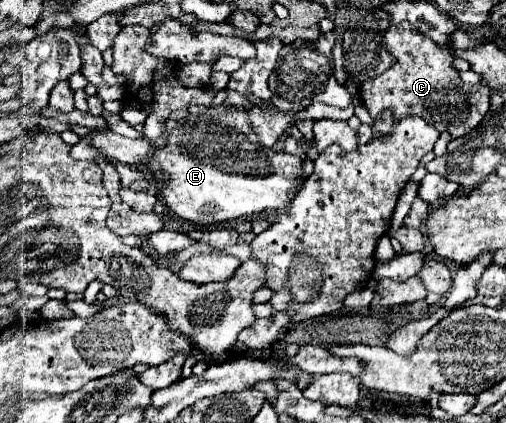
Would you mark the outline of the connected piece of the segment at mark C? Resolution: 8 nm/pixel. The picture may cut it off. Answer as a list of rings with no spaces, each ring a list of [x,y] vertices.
[[[408,21],[392,25],[386,31],[386,47],[398,63],[360,87],[360,99],[374,119],[384,109],[394,111],[394,121],[406,115],[420,115],[436,125],[438,131],[448,131],[454,139],[470,133],[484,119],[490,107],[490,89],[482,83],[468,87],[460,81],[458,71],[452,67],[454,55],[446,47],[438,47]]]

